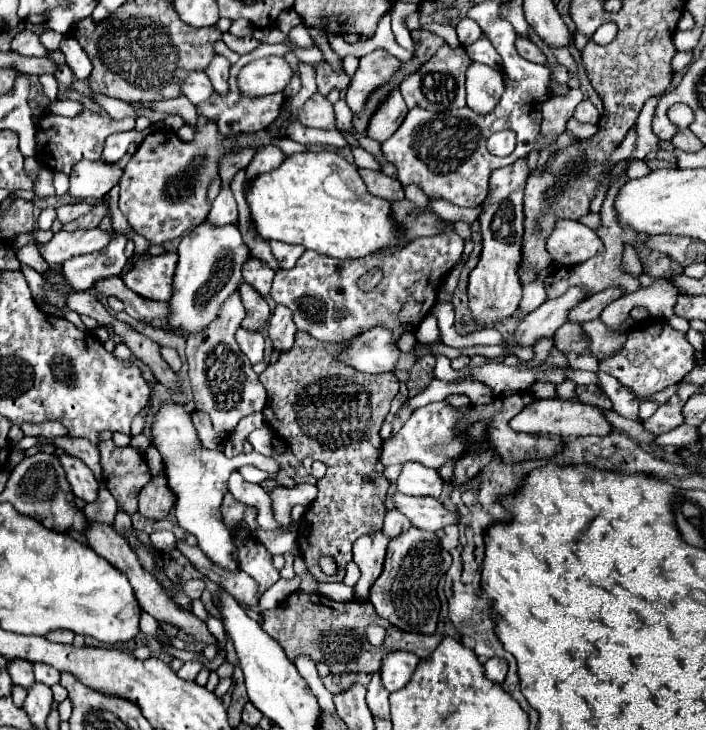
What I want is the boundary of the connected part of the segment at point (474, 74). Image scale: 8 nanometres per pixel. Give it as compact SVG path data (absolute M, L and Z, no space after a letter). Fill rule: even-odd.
M472 64L466 72L466 92L468 108L478 114L492 112L504 92L502 72L484 64Z

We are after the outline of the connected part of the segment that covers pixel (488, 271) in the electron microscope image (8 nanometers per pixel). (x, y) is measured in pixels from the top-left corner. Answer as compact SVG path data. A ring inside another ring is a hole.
M516 160L512 166L492 172L490 192L486 196L484 212L480 216L480 230L484 238L484 250L478 266L470 274L468 296L470 310L480 326L494 326L496 320L510 318L522 298L522 286L518 280L518 262L522 262L522 236L524 236L524 212L522 196L528 178L526 160Z

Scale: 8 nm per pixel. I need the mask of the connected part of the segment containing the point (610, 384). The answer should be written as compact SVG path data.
M598 372L600 378L600 388L604 394L608 394L608 398L612 400L612 410L618 412L620 416L634 420L634 422L642 422L642 418L638 416L638 400L634 398L634 394L628 392L626 386L622 386L616 378L612 378L610 374Z

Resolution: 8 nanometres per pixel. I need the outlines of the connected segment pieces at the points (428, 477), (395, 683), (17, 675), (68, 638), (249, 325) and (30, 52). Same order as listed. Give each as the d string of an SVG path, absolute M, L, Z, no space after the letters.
M406 462L398 478L398 492L410 496L440 498L442 478L438 478L438 472L432 468L426 468L418 462Z
M392 652L384 658L382 666L380 666L380 674L382 674L382 684L388 692L396 692L400 688L404 688L410 680L410 676L414 674L416 666L418 666L420 658L410 654L410 652Z
M8 660L8 674L14 684L18 686L32 686L34 684L34 674L32 674L32 664L26 660Z
M52 630L52 632L46 634L46 638L48 638L50 642L60 642L60 644L72 644L74 636L76 636L76 634L70 632L70 630Z
M246 282L240 286L240 296L242 296L242 304L246 308L246 318L242 320L242 328L262 330L270 318L268 302L254 288L250 288Z
M22 30L12 38L10 48L14 52L26 54L26 56L46 56L48 50L40 44L40 36L34 34L32 30Z

